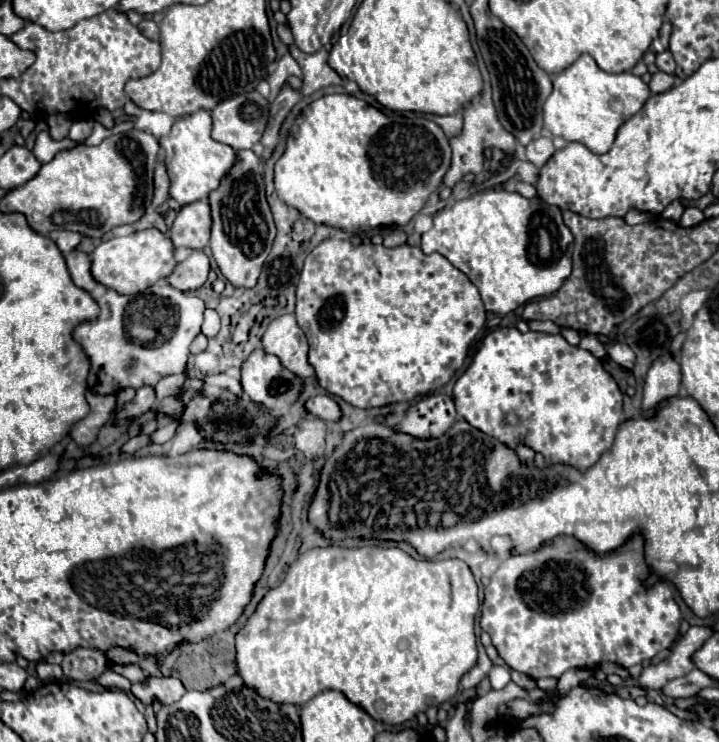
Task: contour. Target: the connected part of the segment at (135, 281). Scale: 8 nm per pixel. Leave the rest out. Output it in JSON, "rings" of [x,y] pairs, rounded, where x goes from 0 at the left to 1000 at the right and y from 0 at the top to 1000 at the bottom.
{"rings":[[[200,309],[178,319],[159,319],[153,325],[139,327],[128,338],[128,373],[145,387],[164,392],[167,398],[186,398],[242,365],[245,354],[239,338],[239,325],[220,309]]]}

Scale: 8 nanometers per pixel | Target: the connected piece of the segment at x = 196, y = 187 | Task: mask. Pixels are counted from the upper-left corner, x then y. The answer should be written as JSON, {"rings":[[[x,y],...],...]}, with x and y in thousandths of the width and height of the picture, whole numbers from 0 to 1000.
{"rings":[[[273,150],[267,155],[245,160],[236,182],[223,187],[228,201],[228,217],[236,236],[236,265],[250,276],[273,274],[273,268],[289,268],[289,263],[306,252],[306,241],[317,236],[317,225],[328,220],[328,204],[314,193],[300,193],[292,185],[295,158],[289,150]]]}

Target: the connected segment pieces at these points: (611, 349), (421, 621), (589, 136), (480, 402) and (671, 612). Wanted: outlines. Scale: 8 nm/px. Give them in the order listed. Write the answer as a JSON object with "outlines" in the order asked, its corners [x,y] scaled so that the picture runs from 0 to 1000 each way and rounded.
{"outlines":[[[[848,462],[846,465],[846,478],[851,487],[857,487],[862,495],[868,497],[879,497],[882,495],[882,473],[871,465],[871,462]]],[[[467,735],[459,737],[439,737],[434,743],[426,743],[417,748],[403,767],[398,770],[395,783],[376,794],[362,813],[356,815],[356,823],[345,832],[339,845],[328,853],[328,896],[331,910],[339,915],[342,926],[350,926],[362,939],[378,942],[381,947],[409,947],[423,950],[434,939],[442,937],[442,931],[465,929],[476,931],[481,942],[501,956],[506,956],[517,969],[531,972],[537,977],[559,977],[579,966],[581,961],[592,958],[595,953],[609,953],[631,934],[637,931],[640,912],[654,904],[662,896],[665,875],[662,875],[662,856],[659,856],[659,832],[665,826],[665,791],[656,778],[656,770],[651,761],[640,753],[620,753],[620,756],[592,756],[592,753],[573,753],[554,737],[512,737],[512,740],[476,740]]],[[[809,74],[771,106],[768,128],[757,139],[757,171],[787,190],[804,190],[826,206],[851,198],[857,177],[868,160],[876,160],[904,133],[901,115],[882,98],[843,98],[821,74]]],[[[701,441],[682,446],[670,457],[654,495],[631,519],[631,543],[637,562],[695,592],[707,602],[732,597],[743,608],[751,608],[765,627],[787,624],[815,635],[854,597],[854,586],[862,573],[865,530],[857,513],[840,500],[834,484],[807,468],[796,468],[782,451],[743,446],[723,449],[715,441]]],[[[776,724],[743,745],[712,748],[695,759],[682,788],[673,794],[668,845],[682,856],[701,894],[740,915],[779,912],[790,902],[821,902],[837,891],[879,899],[935,872],[949,834],[932,788],[921,783],[907,794],[896,794],[890,783],[898,775],[901,764],[896,759],[890,724],[876,726],[865,740],[837,751],[829,751],[801,726]]]]}

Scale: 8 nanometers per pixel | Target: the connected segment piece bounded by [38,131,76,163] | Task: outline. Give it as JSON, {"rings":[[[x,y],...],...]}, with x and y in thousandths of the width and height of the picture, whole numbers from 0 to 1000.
{"rings":[[[58,177],[53,182],[53,217],[56,220],[67,220],[75,214],[78,206],[95,201],[95,198],[103,198],[106,193],[97,190],[97,187],[89,187],[89,190],[75,190],[64,177]]]}

